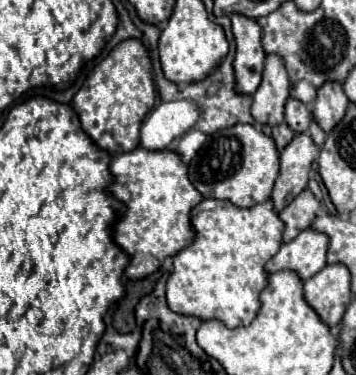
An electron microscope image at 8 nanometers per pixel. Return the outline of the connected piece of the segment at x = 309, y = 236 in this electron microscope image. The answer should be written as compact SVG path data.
M307 227L293 241L283 243L277 255L273 255L271 261L265 265L265 269L267 273L293 269L305 281L327 265L327 259L325 259L327 245L329 245L329 237L325 233L319 233Z

